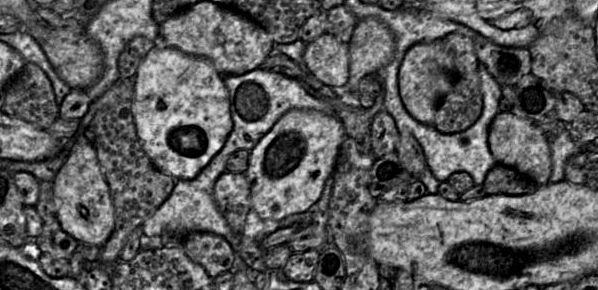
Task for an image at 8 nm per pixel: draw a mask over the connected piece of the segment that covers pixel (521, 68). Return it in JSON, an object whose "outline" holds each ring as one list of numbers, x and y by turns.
{"outline":[[481,35,473,43,478,61,500,86,515,86,524,75,531,73,527,47,500,46]]}

